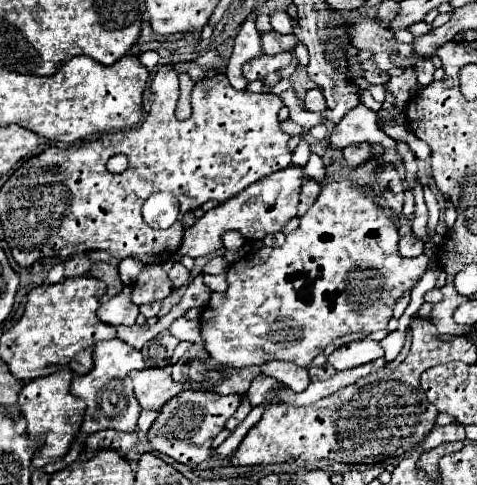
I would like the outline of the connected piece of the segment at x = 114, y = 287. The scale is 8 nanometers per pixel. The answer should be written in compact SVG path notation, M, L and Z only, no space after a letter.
M94 263L92 269L90 269L90 275L96 277L96 279L102 279L108 285L108 291L104 293L102 301L112 299L124 287L122 281L120 281L120 275L118 275L118 267L116 265L110 265L110 263Z

